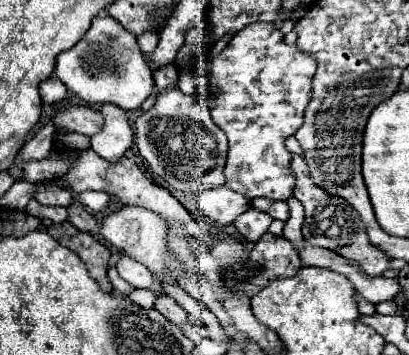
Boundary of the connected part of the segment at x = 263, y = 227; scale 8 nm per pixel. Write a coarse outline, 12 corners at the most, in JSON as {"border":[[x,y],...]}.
{"border":[[249,208],[235,228],[257,242],[271,226],[271,216]]}

